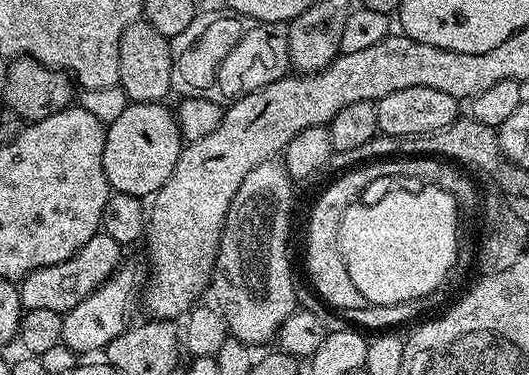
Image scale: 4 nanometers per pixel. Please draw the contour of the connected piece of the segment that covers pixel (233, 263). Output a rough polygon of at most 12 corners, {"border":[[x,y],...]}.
{"border":[[269,159],[230,203],[210,289],[229,334],[298,309],[292,176]]}

